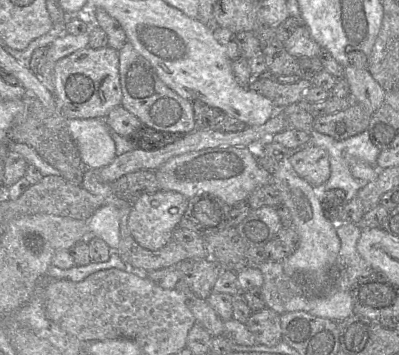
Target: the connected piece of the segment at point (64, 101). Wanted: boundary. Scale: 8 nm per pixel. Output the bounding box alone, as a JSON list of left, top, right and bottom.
[53,47,122,119]

